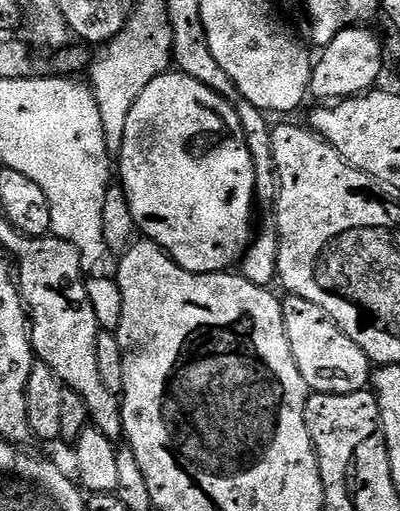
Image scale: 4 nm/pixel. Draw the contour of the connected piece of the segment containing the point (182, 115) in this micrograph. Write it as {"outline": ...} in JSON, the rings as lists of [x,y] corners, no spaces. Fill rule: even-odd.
{"outline":[[[167,72],[156,76],[144,92],[132,104],[132,112],[128,112],[128,120],[124,124],[124,140],[122,149],[116,154],[116,174],[122,177],[120,187],[127,196],[128,208],[131,209],[132,220],[139,231],[143,230],[149,241],[155,242],[160,249],[170,255],[170,259],[180,268],[184,268],[193,274],[220,274],[231,269],[230,266],[239,261],[252,241],[252,229],[250,221],[254,218],[254,206],[256,207],[256,195],[254,193],[254,165],[252,164],[252,152],[248,152],[248,144],[244,136],[244,128],[240,124],[240,116],[234,111],[233,105],[221,94],[212,92],[200,80],[192,80],[181,72]]]}

